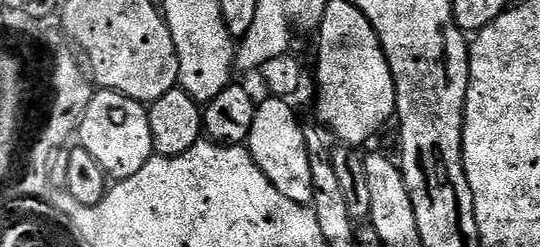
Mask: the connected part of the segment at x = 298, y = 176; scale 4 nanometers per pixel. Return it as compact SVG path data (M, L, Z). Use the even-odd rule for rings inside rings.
M265 97L256 104L254 123L251 125L247 140L249 156L259 165L259 169L287 197L287 201L295 201L306 205L313 201L313 183L311 175L311 157L309 156L309 139L293 112L288 98Z

